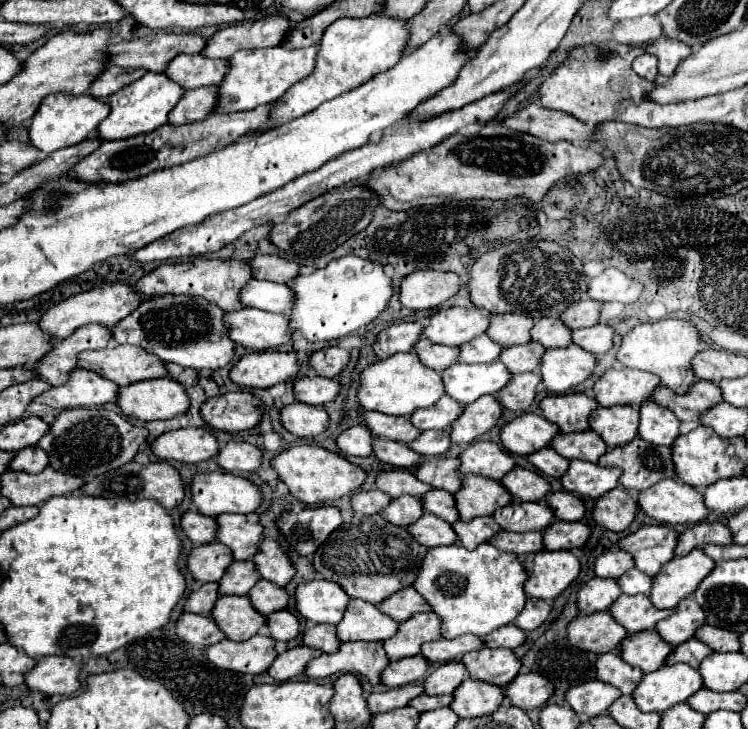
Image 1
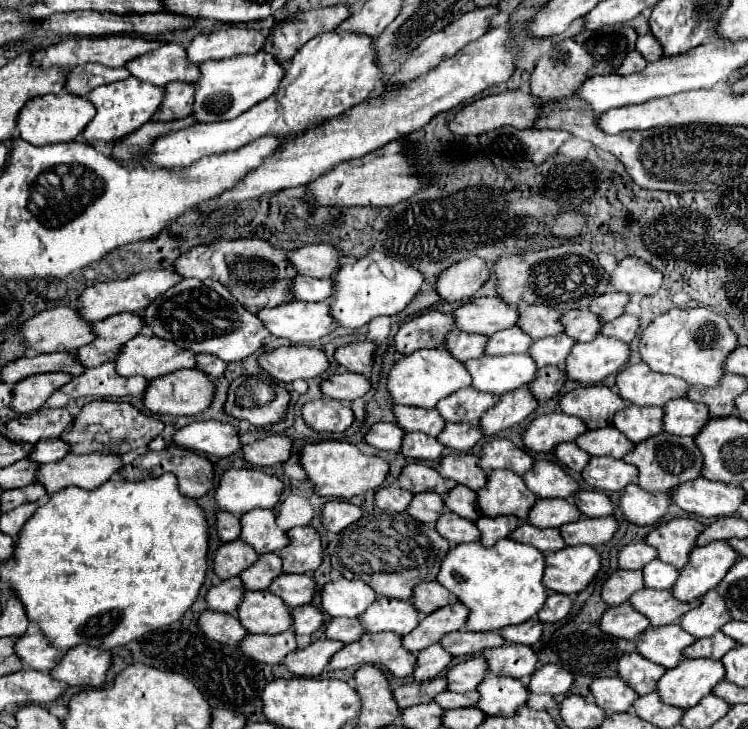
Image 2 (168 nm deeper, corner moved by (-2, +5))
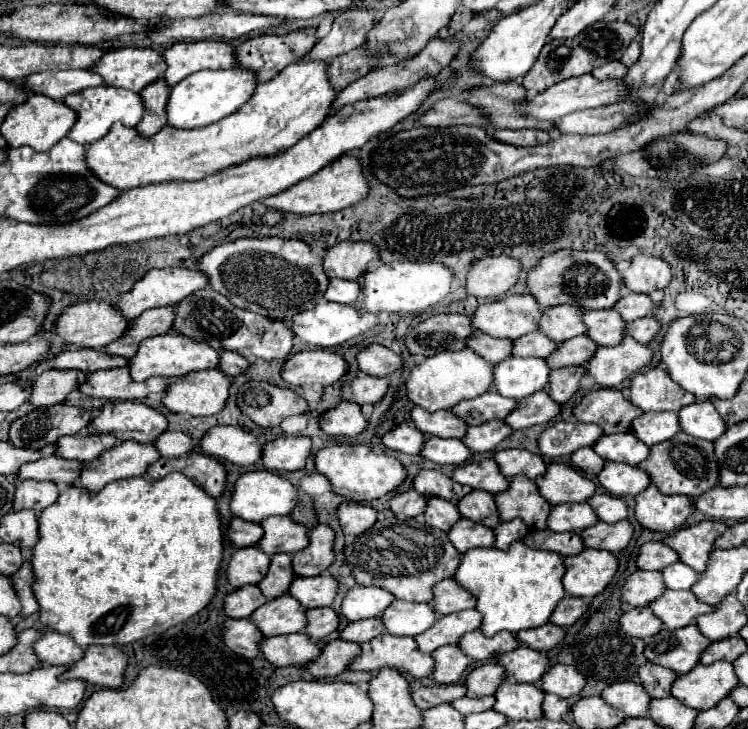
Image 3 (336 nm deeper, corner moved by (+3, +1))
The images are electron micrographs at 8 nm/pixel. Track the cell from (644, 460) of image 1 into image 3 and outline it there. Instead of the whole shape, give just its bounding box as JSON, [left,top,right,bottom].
[638,434,718,498]

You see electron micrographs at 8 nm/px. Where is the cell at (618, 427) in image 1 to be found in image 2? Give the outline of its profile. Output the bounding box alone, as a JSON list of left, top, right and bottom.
[613,406,663,442]

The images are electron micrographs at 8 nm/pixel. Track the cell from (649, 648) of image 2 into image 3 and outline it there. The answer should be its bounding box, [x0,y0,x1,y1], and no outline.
[646,624,712,674]

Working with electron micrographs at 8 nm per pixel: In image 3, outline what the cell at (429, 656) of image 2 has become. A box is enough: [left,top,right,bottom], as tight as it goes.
[432,646,470,684]

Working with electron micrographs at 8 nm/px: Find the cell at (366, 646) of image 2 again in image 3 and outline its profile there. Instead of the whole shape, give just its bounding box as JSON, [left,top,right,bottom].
[350,634,434,678]

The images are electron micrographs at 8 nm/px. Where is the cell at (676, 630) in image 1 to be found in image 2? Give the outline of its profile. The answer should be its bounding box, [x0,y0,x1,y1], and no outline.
[679,590,731,638]

